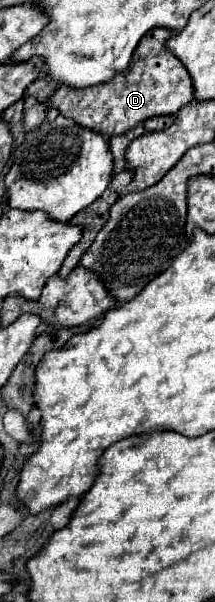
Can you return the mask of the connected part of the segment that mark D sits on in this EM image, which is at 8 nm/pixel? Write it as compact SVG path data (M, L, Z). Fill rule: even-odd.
M165 28L148 31L143 41L139 41L139 49L135 49L127 73L119 73L119 77L107 85L83 89L83 93L75 93L75 89L57 89L49 99L49 107L57 109L63 117L73 119L77 125L107 137L123 135L151 117L175 115L183 105L191 103L191 77L187 77L179 59L173 53L167 53L163 45L174 34Z

